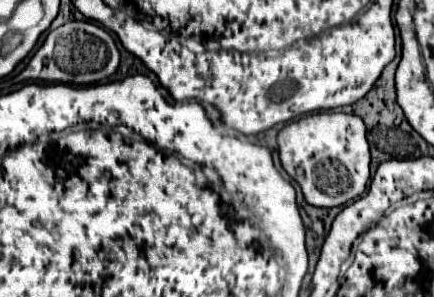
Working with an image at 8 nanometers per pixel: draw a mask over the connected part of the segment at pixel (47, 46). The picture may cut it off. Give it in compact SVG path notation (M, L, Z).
M66 22L64 26L50 30L42 46L30 58L26 68L20 72L20 82L24 80L50 80L62 84L98 84L116 72L120 54L114 38L98 24L92 22Z

